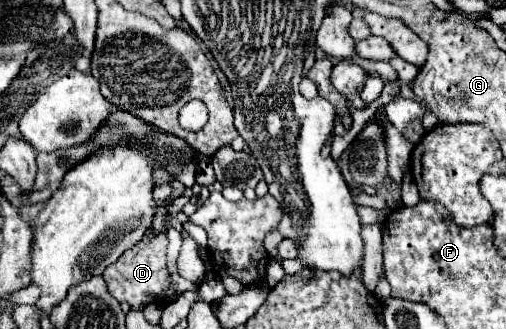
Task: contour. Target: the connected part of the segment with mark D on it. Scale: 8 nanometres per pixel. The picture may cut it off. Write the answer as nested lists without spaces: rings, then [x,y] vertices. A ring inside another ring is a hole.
[[[148,232],[132,250],[124,252],[122,258],[118,258],[118,262],[110,264],[110,268],[106,268],[106,272],[102,272],[102,276],[108,284],[108,292],[118,302],[124,302],[124,300],[130,302],[130,306],[134,310],[142,310],[146,304],[160,298],[168,290],[166,246],[168,246],[166,234],[152,236],[152,232]]]

